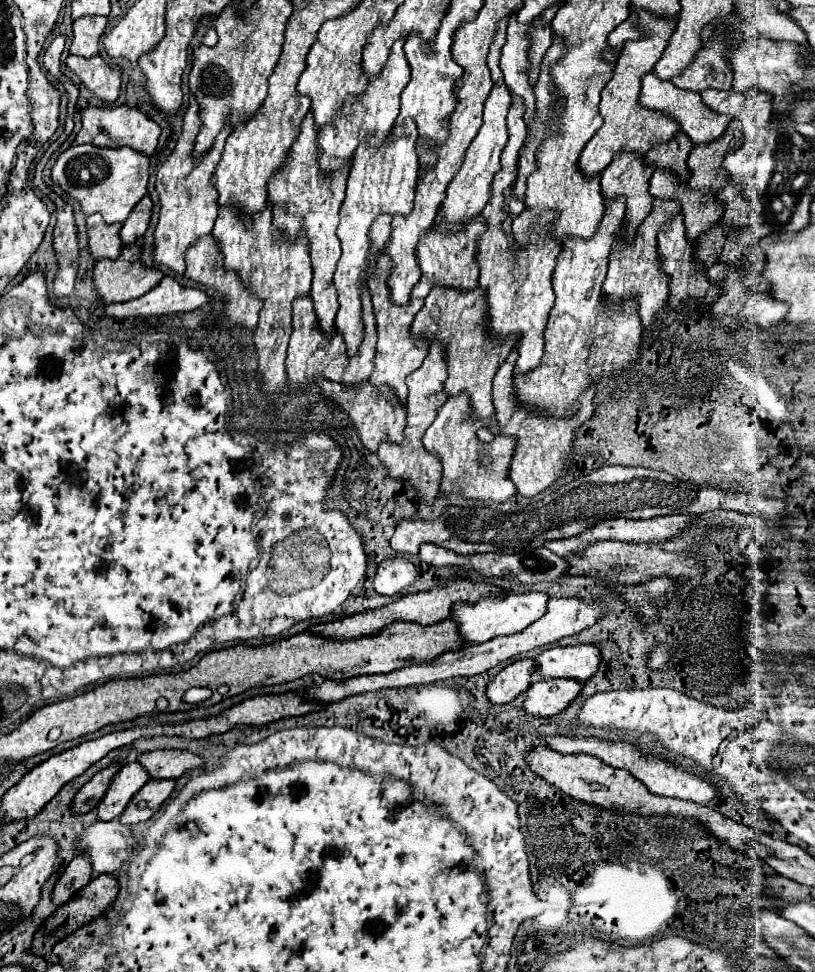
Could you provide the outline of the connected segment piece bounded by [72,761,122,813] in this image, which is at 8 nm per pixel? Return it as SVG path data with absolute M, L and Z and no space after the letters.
M116 761L112 763L110 767L98 771L74 797L74 803L72 803L72 811L74 813L88 813L90 809L94 809L102 797L106 795L106 787L110 787L110 781L112 777L118 773L118 767L122 765L122 761Z

